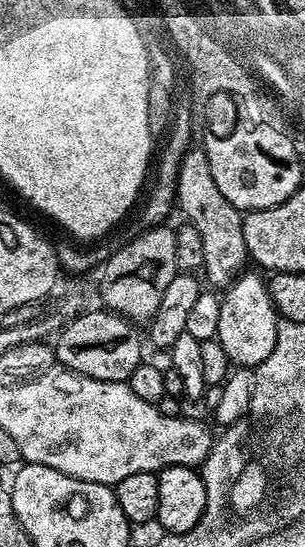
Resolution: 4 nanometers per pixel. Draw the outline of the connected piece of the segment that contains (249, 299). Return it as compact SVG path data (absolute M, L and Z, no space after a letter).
M251 271L241 273L233 285L223 290L215 336L222 351L226 351L229 362L248 371L255 370L257 365L264 362L266 355L274 351L274 339L278 339L278 314L268 294L265 278L263 276L260 278L261 274L256 273Z

